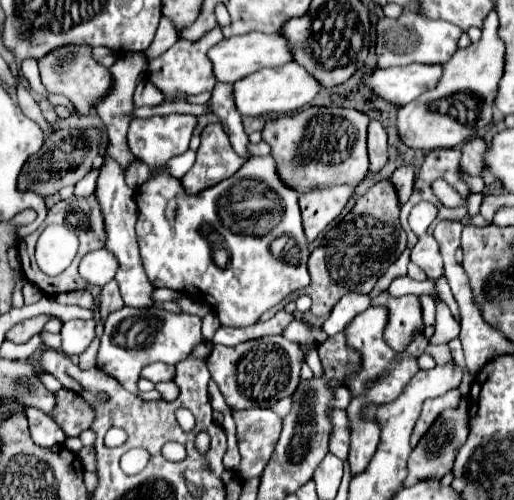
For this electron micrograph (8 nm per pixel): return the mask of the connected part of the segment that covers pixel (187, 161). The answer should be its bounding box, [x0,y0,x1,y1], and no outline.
[169,149,195,179]

